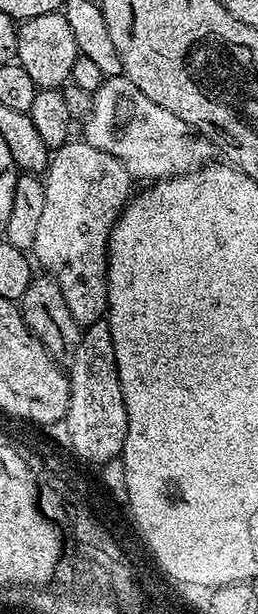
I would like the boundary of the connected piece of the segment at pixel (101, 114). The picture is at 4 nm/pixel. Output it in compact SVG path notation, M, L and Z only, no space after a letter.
M123 75L104 78L91 101L93 109L82 124L82 138L89 145L117 157L132 180L171 179L174 175L198 171L216 158L217 152L207 138L181 121L181 117L169 113L169 109L161 109L161 105L149 101L149 97Z

